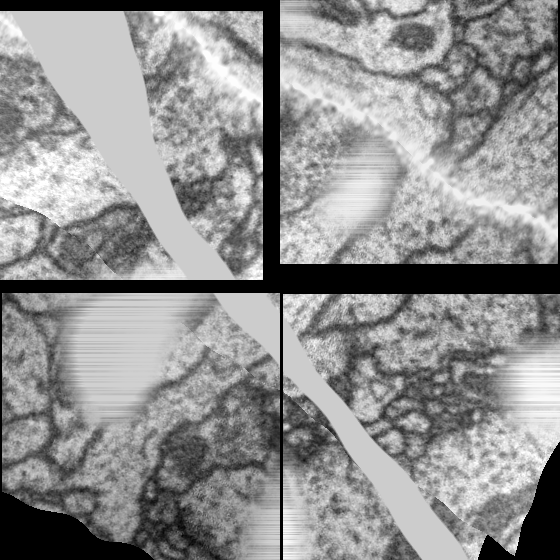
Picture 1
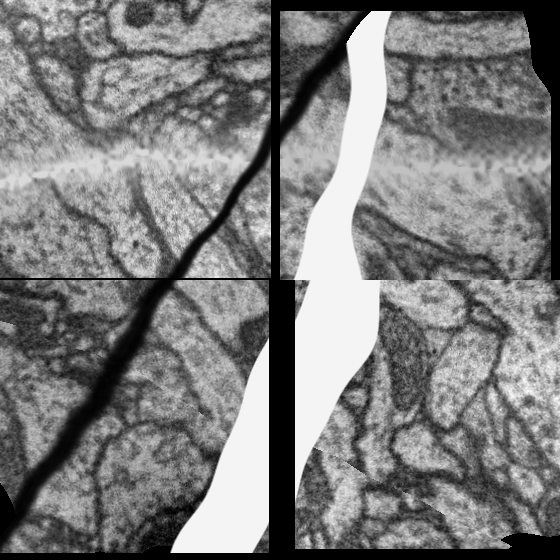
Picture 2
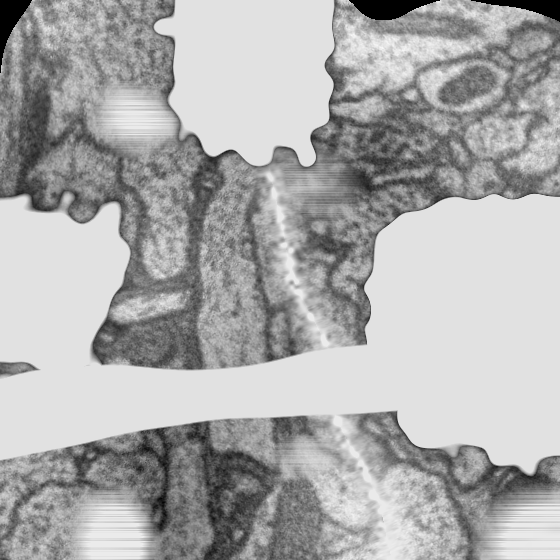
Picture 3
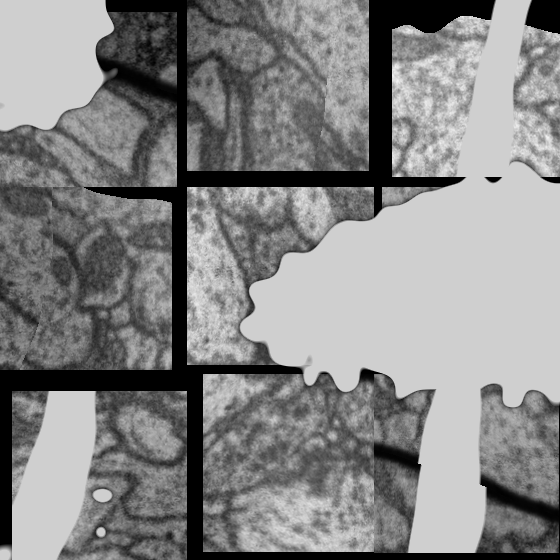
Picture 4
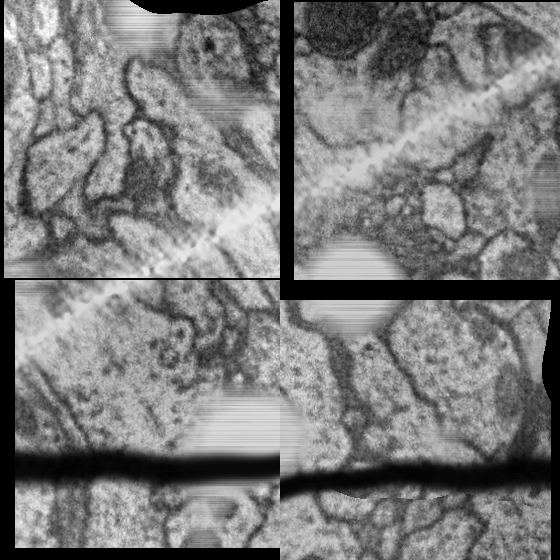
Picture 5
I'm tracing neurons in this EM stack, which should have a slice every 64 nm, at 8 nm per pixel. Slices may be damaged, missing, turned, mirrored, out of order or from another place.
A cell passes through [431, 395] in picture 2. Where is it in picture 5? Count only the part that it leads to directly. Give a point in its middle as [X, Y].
[53, 167]

